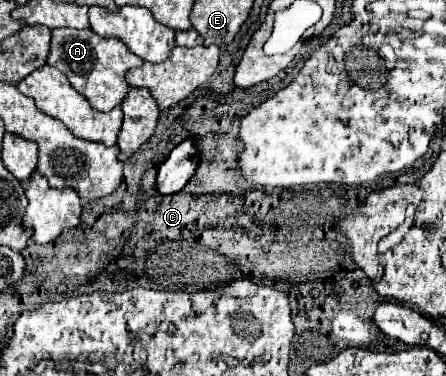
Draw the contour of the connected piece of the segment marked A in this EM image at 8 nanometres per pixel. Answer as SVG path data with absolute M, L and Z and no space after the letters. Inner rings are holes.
M61 28L61 30L53 30L51 54L47 64L61 70L67 76L67 80L73 84L73 88L81 92L95 110L109 112L115 106L119 106L127 96L127 82L125 82L127 70L137 68L143 62L145 62L143 58L133 54L117 38L103 38L93 30Z

